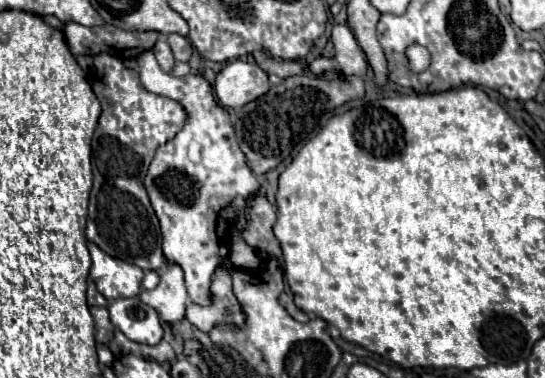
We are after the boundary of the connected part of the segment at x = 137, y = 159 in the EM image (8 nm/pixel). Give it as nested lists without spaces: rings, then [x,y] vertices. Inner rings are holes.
[[[110,54],[94,56],[88,82],[100,100],[102,114],[92,136],[94,186],[88,204],[86,238],[112,258],[130,262],[142,270],[158,270],[164,264],[160,224],[142,180],[156,148],[172,140],[184,128],[188,114],[180,102],[148,92],[138,72],[124,68],[124,64]]]

